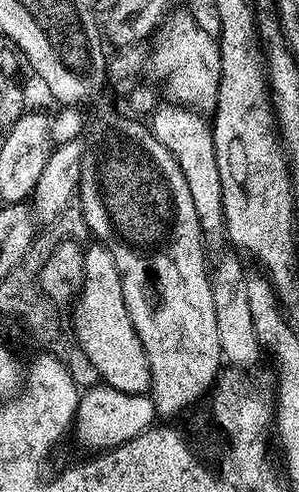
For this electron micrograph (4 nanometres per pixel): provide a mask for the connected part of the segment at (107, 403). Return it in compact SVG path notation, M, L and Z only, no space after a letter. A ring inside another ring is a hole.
M95 385L85 388L78 396L72 435L75 435L79 445L87 447L90 453L101 453L132 441L132 437L140 437L140 433L155 426L155 423L154 401L149 394L133 395L110 386Z

